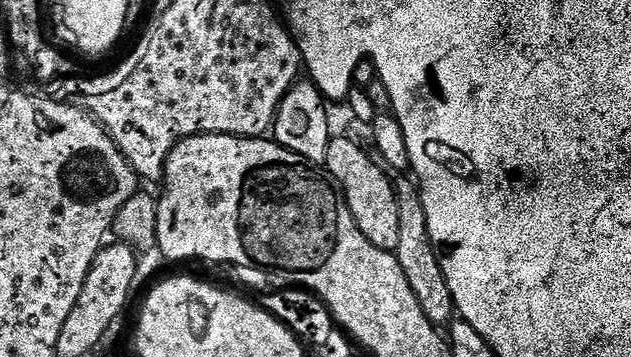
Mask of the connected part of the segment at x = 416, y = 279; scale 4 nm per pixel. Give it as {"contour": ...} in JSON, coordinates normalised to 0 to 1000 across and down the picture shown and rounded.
{"contour":[[[594,412],[580,417],[586,451],[599,468],[609,490],[616,487],[616,507],[628,532],[628,566],[632,577],[632,681],[628,689],[624,717],[639,748],[645,790],[651,812],[664,838],[670,874],[688,913],[710,910],[721,880],[718,826],[708,801],[707,770],[702,768],[699,737],[694,731],[693,703],[683,678],[681,647],[677,644],[675,591],[670,588],[666,524],[659,507],[643,482],[635,482],[626,465],[616,462]]]}

